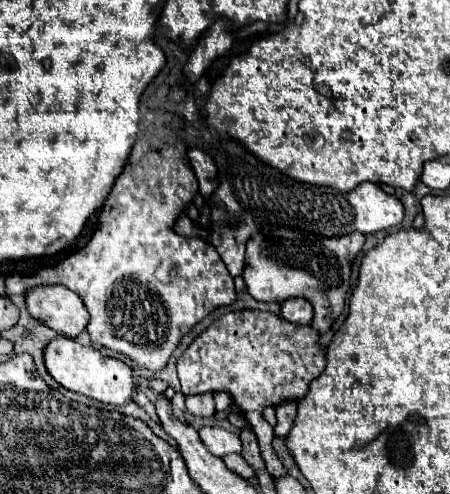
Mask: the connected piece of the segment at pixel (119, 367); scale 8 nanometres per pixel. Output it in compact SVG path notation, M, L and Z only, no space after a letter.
M60 336L44 348L44 364L48 374L64 388L84 394L88 398L100 400L104 404L120 406L132 400L132 392L136 390L136 384L132 380L132 368L116 358L104 356L100 350L92 346L82 346L74 338Z

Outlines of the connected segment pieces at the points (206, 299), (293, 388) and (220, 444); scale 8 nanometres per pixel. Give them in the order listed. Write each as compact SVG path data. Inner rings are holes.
M148 112L144 120L144 134L140 134L138 142L134 144L128 164L124 166L114 184L114 190L102 206L100 224L92 240L82 250L52 268L38 270L32 276L8 276L6 290L8 296L24 294L28 288L34 288L36 282L54 282L70 288L84 300L90 312L86 330L96 348L110 348L122 356L128 356L142 368L162 370L182 338L212 310L232 304L236 300L236 290L226 264L212 244L198 236L178 236L172 230L174 220L184 212L186 204L190 204L194 194L198 192L196 176L186 158L186 146L174 134L174 128L180 126L182 120L164 112ZM148 136L162 138L166 146L162 150L154 150Z
M236 310L220 316L200 334L178 360L178 378L186 396L224 390L248 418L260 446L260 456L268 474L284 476L286 468L272 450L272 426L264 420L262 410L284 400L300 400L308 384L322 374L326 354L318 348L318 332L312 326L290 324L270 312Z
M204 426L200 430L200 438L204 442L204 446L216 454L216 456L226 456L226 454L232 454L232 452L240 452L242 450L242 444L240 444L240 438L230 432L230 430L224 430L224 428L210 428L210 426Z

